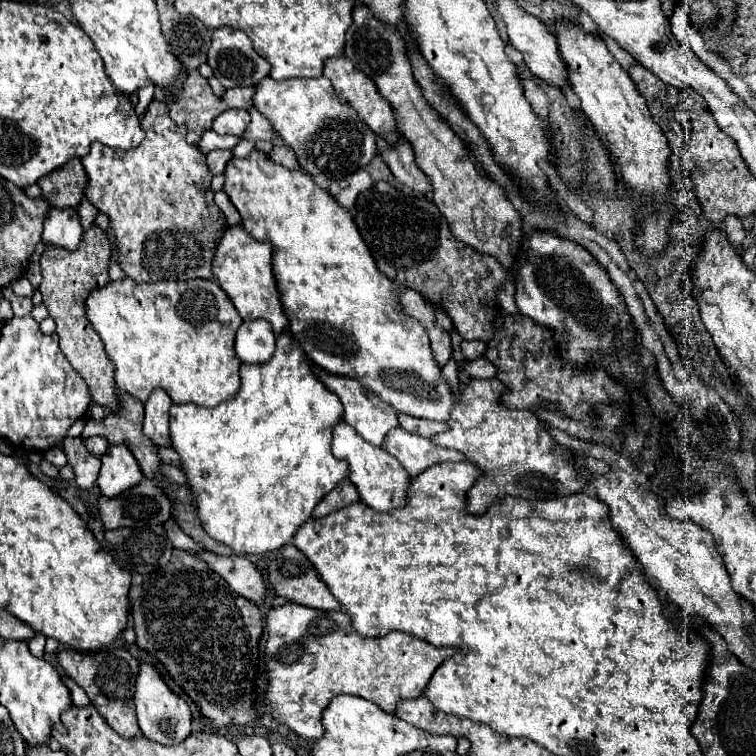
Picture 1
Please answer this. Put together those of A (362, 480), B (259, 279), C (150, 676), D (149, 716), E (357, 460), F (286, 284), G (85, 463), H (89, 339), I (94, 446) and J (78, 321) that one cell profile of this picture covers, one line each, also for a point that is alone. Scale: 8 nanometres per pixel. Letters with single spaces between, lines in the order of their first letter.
A E
B
C D
F
G
H J
I

